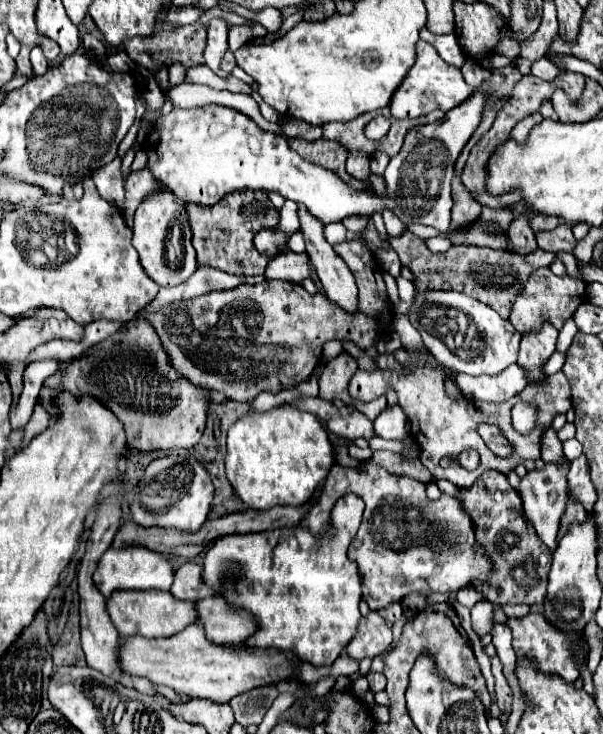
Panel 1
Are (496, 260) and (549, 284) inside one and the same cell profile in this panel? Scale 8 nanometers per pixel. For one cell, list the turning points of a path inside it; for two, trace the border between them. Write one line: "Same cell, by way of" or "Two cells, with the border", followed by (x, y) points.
Two cells, with the border (509, 320), (513, 303), (516, 301), (517, 295), (521, 293), (521, 289), (529, 280), (529, 277), (537, 269), (550, 267)

